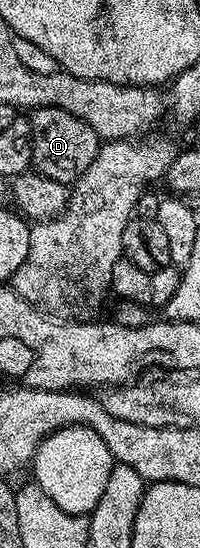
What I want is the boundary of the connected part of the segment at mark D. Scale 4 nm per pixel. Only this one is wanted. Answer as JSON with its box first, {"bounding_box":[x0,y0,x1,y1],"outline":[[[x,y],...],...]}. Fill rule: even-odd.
{"bounding_box":[28,107,100,183],"outline":[[[40,107],[29,114],[28,120],[32,127],[33,168],[48,179],[73,183],[89,167],[92,159],[96,159],[100,138],[84,119],[76,119],[76,115],[68,115],[68,111],[60,107]]]}

